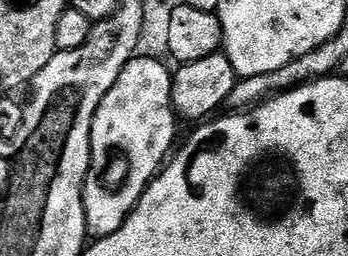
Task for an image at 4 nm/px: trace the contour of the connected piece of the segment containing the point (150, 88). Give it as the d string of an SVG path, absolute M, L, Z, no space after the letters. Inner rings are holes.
M136 56L125 71L121 71L117 83L113 83L105 99L101 99L97 115L93 115L91 166L83 184L85 223L87 236L91 239L113 235L127 222L127 216L139 205L147 186L159 176L169 154L176 148L177 118L171 98L172 70L167 70L151 57L143 56ZM118 153L127 153L127 157L131 157L131 181L127 181L127 189L123 189L123 193L111 195L103 177Z

